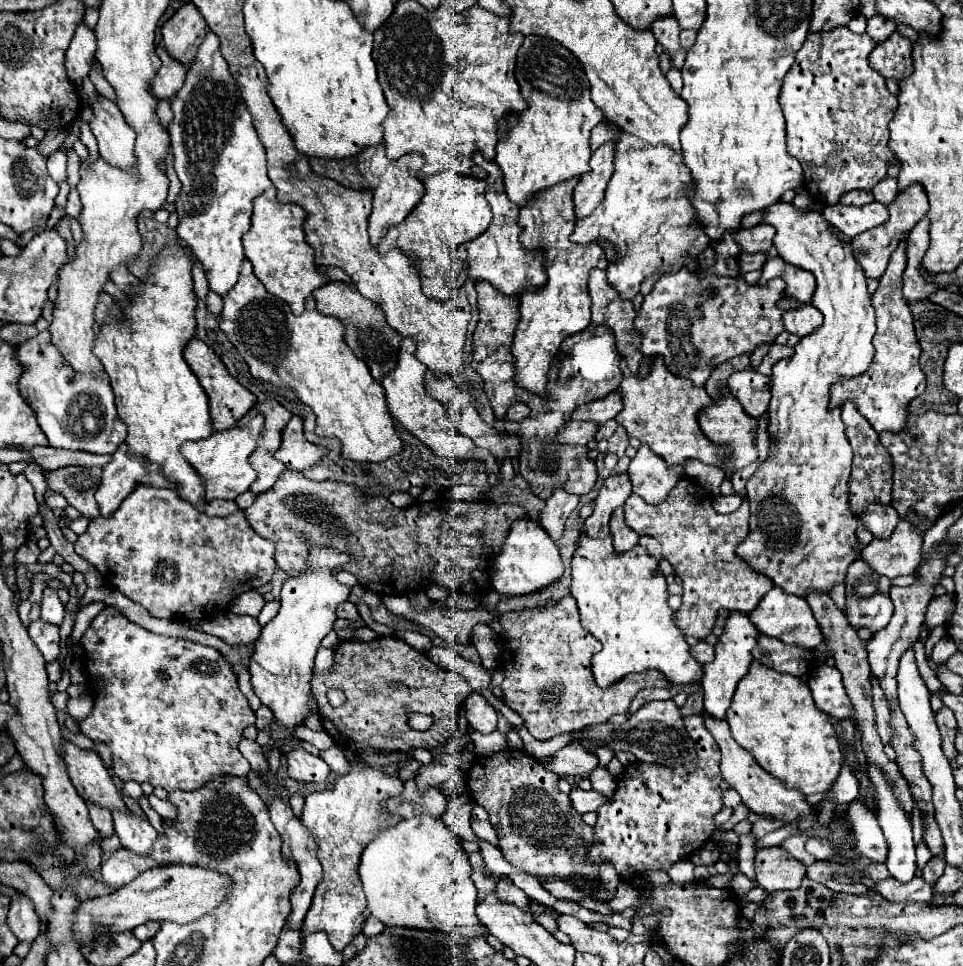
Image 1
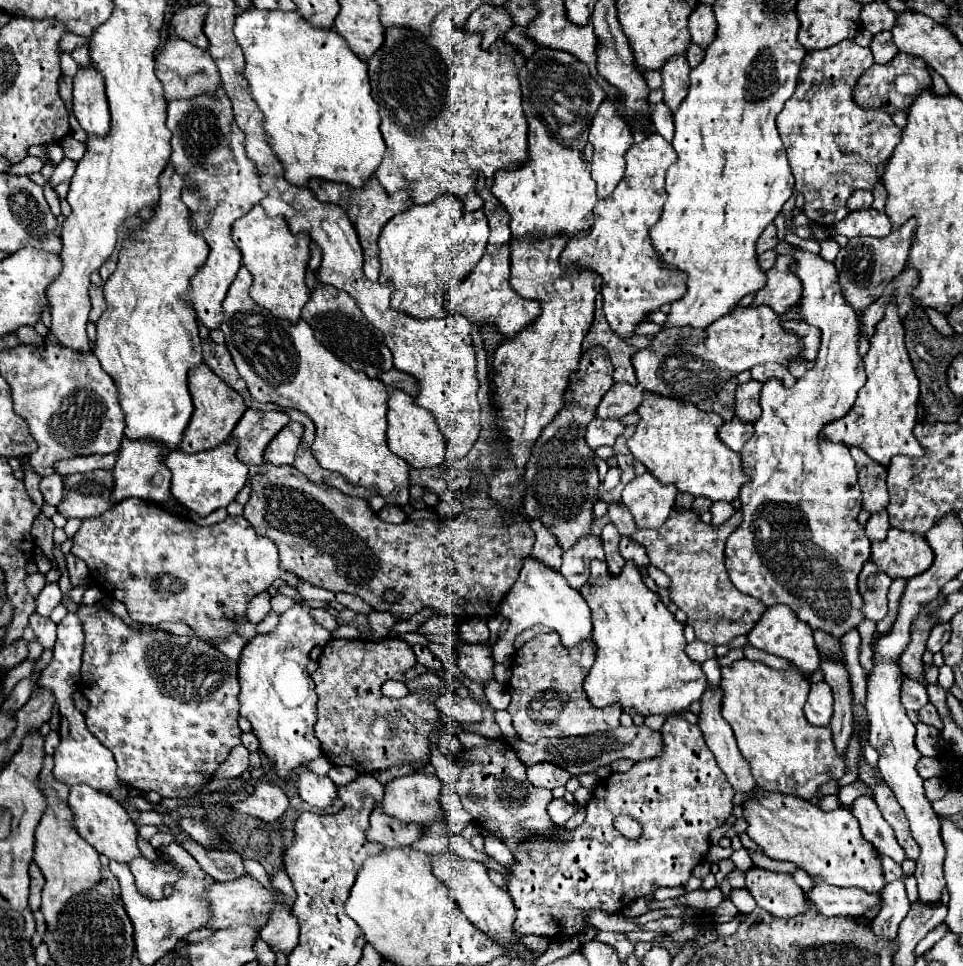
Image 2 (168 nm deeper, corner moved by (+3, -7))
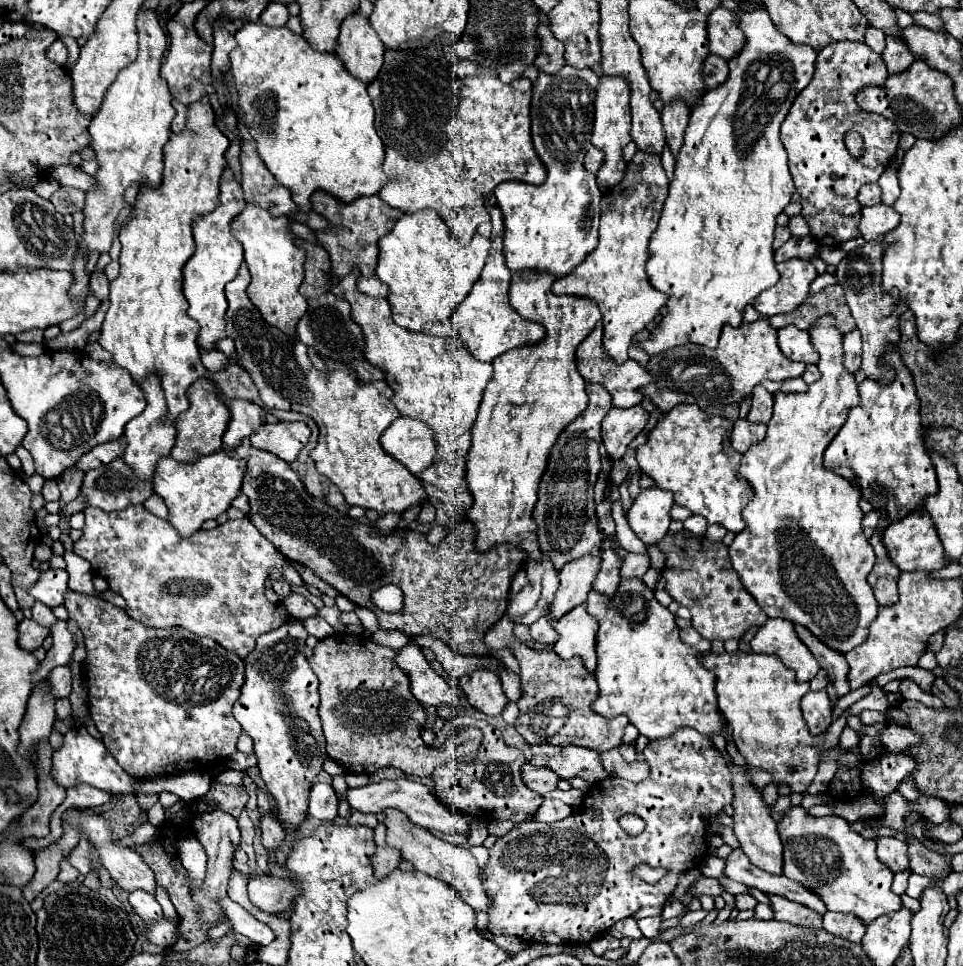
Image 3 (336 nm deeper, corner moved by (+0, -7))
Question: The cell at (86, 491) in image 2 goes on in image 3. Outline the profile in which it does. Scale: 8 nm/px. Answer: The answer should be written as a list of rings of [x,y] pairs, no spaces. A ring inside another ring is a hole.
[[[115,459],[107,467],[87,471],[81,485],[85,505],[99,507],[103,511],[119,511],[129,503],[143,503],[151,493],[151,483],[135,483],[135,477],[123,459]]]

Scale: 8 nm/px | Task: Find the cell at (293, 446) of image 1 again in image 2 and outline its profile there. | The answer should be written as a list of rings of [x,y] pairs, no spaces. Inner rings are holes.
[[[290,421],[288,427],[284,427],[280,435],[272,439],[272,443],[268,443],[268,447],[264,449],[264,459],[270,461],[272,465],[292,465],[302,433],[304,433],[304,425]]]

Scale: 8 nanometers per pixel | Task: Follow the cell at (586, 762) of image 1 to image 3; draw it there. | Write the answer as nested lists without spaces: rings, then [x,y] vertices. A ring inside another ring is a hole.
[[[525,763],[521,767],[521,775],[523,775],[523,781],[527,783],[527,787],[531,787],[533,791],[537,791],[541,795],[555,791],[557,783],[559,783],[559,777],[549,767],[531,767],[529,763]]]

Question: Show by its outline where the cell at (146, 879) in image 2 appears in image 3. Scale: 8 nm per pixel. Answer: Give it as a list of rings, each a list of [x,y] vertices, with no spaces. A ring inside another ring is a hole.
[[[133,891],[129,895],[129,903],[133,905],[133,909],[141,915],[143,921],[149,921],[149,919],[161,919],[163,917],[163,911],[161,911],[161,905],[159,901],[155,899],[153,893],[147,893],[147,891]]]

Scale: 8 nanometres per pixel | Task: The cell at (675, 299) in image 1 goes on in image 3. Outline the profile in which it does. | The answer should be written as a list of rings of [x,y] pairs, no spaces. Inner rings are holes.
[[[765,317],[753,323],[741,323],[739,327],[725,325],[721,329],[719,345],[711,351],[709,347],[683,343],[671,347],[659,355],[653,355],[649,369],[667,369],[667,389],[661,389],[657,383],[645,387],[645,397],[653,401],[663,413],[673,409],[679,403],[695,403],[701,409],[709,405],[729,405],[741,403],[745,395],[751,395],[753,387],[765,379],[785,381],[791,377],[801,377],[805,371],[803,363],[791,361],[783,355],[777,345],[777,329],[769,325]]]

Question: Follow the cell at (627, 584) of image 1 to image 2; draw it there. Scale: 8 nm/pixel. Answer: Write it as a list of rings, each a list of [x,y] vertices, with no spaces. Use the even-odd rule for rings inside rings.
[[[592,561],[592,575],[588,583],[580,591],[584,601],[590,605],[592,611],[592,641],[596,645],[596,661],[586,677],[584,691],[594,707],[606,707],[618,703],[622,711],[636,711],[638,715],[674,715],[688,711],[694,701],[706,691],[706,675],[698,663],[692,663],[684,653],[686,639],[684,639],[684,625],[676,621],[676,617],[666,609],[660,597],[650,591],[638,567],[632,561],[626,561],[622,573],[612,577],[608,573],[606,563]]]

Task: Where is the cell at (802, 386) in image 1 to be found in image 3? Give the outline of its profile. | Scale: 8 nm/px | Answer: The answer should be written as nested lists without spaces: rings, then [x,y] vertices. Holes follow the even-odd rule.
[[[831,313],[819,317],[819,319],[811,325],[809,335],[811,335],[811,341],[815,341],[815,345],[817,345],[817,353],[819,353],[819,363],[817,363],[817,367],[819,367],[821,377],[819,377],[819,381],[811,383],[809,389],[807,389],[805,393],[783,393],[783,391],[777,391],[777,393],[773,395],[775,407],[773,407],[773,417],[771,417],[771,421],[767,423],[767,435],[765,435],[765,439],[759,441],[759,443],[755,443],[755,445],[751,445],[751,447],[747,449],[747,453],[743,453],[739,473],[741,473],[743,477],[747,477],[747,481],[749,481],[749,485],[753,487],[755,495],[753,495],[753,499],[747,503],[747,507],[743,509],[743,519],[745,519],[747,527],[745,527],[741,533],[735,535],[735,541],[733,541],[731,547],[729,547],[729,557],[731,557],[731,565],[733,565],[735,573],[739,575],[743,587],[755,597],[757,605],[759,605],[769,617],[781,617],[781,619],[789,619],[789,621],[793,621],[793,623],[799,623],[799,625],[807,627],[817,639],[821,639],[821,641],[823,641],[825,645],[829,645],[831,649],[841,651],[841,653],[847,653],[847,651],[851,651],[853,647],[857,647],[859,643],[863,643],[863,641],[867,639],[867,629],[869,629],[871,621],[877,617],[877,611],[879,611],[879,605],[877,605],[877,601],[875,601],[875,597],[873,597],[873,591],[871,591],[871,587],[869,587],[869,583],[867,583],[867,575],[869,575],[869,571],[871,571],[873,565],[875,565],[875,553],[873,553],[873,547],[869,545],[869,541],[867,541],[865,535],[863,535],[863,511],[861,511],[861,507],[859,507],[861,489],[859,489],[853,481],[849,481],[849,479],[837,475],[835,471],[827,469],[827,467],[823,465],[823,451],[825,451],[825,447],[831,443],[831,439],[839,433],[839,429],[843,427],[843,423],[845,423],[849,411],[851,411],[855,405],[859,405],[859,399],[861,399],[861,397],[859,397],[859,389],[857,389],[855,375],[853,375],[851,371],[847,371],[847,367],[845,367],[845,363],[843,363],[843,333],[837,329],[837,319],[835,319]]]

